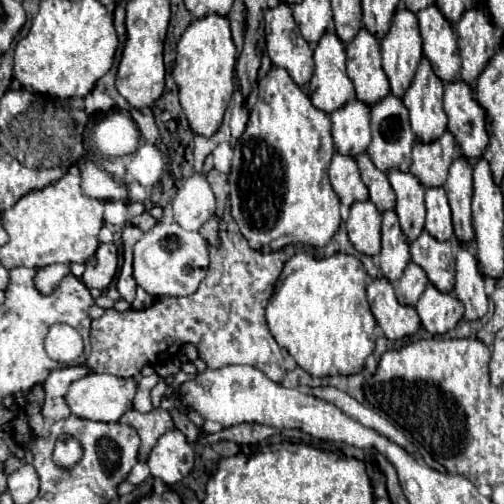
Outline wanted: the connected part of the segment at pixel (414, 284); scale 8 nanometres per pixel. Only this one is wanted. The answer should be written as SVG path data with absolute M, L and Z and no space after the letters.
M410 262L402 274L402 278L396 282L396 296L400 298L400 302L408 304L408 306L414 306L418 302L418 298L422 296L422 292L426 290L428 286L428 278L426 278L426 272Z

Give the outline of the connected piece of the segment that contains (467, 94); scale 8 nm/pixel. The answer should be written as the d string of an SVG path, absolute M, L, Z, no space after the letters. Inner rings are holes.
M454 80L444 84L444 112L448 116L448 130L460 144L460 152L466 158L480 158L488 144L486 131L486 110L476 102L474 90L464 80Z

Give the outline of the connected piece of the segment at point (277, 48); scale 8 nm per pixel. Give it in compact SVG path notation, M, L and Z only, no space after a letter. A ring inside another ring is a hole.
M288 2L266 12L266 54L274 66L286 68L296 84L312 78L312 48L302 38Z

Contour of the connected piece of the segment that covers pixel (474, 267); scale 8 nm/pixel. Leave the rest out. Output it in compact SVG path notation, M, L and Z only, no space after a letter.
M460 242L456 252L456 284L454 294L464 302L464 320L478 320L488 312L488 298L484 292L484 276L478 268L478 258Z

